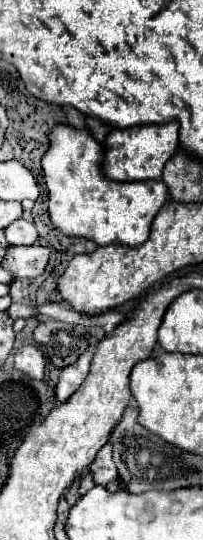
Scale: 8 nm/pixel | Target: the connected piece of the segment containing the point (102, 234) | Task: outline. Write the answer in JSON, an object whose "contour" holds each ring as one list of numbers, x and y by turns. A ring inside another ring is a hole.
{"contour":[[55,124,49,132,49,150,43,154,41,166,45,184,49,188,49,216,55,228,65,232,67,236,81,236,87,240,95,240,97,246,107,244,127,244,139,246,147,240,151,222,159,208,167,200,167,188,163,180,149,180,149,182,113,182,103,174,105,162,105,148,99,144,87,128,73,128,67,124]]}

